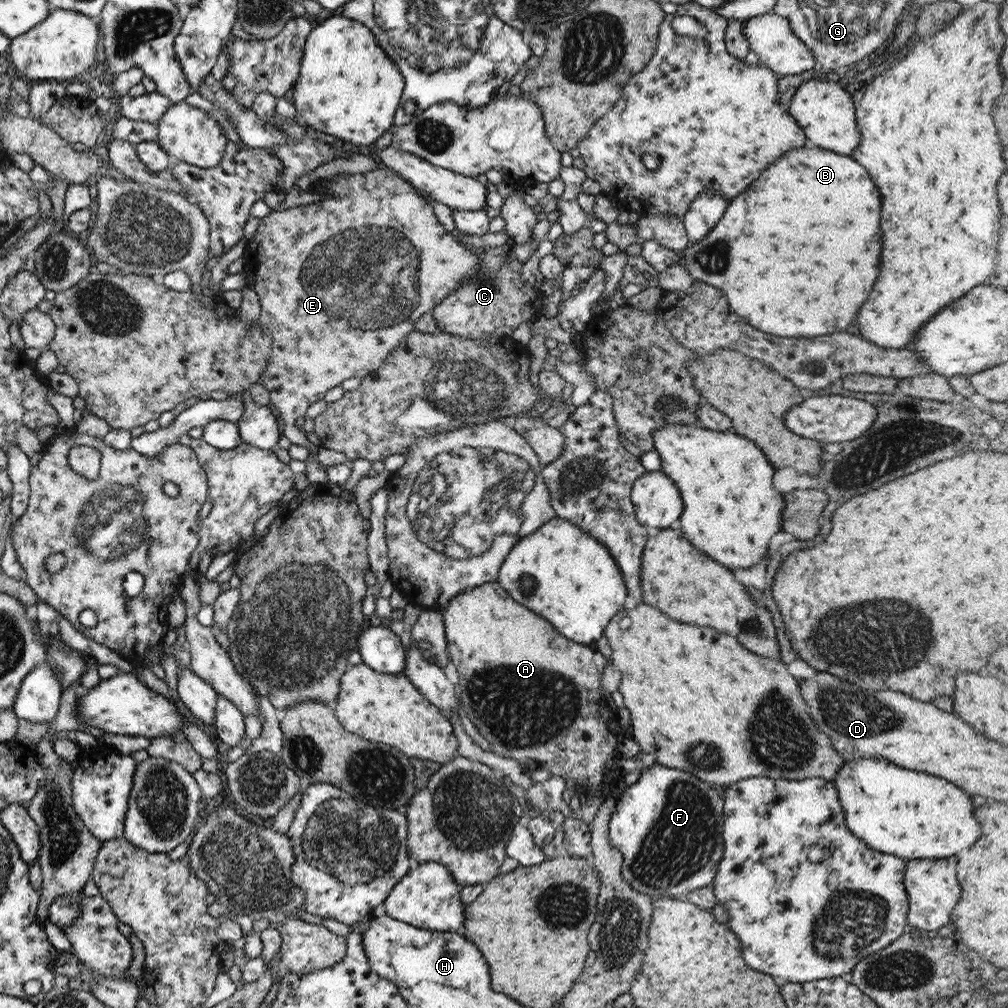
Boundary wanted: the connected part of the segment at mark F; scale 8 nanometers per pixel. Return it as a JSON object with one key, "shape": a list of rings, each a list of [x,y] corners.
{"shape":[[[649,763],[640,770],[638,779],[623,789],[616,801],[614,812],[607,822],[607,838],[610,845],[621,852],[621,878],[627,881],[633,890],[651,898],[680,898],[687,892],[711,886],[717,863],[723,853],[723,799],[709,783],[688,772]]]}

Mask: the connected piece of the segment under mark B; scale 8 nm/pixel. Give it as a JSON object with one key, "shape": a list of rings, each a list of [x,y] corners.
{"shape":[[[807,146],[809,148],[797,148],[791,152],[785,152],[773,164],[769,164],[755,178],[755,182],[751,182],[745,191],[728,202],[727,209],[711,233],[707,234],[705,238],[701,238],[699,242],[688,243],[683,249],[684,260],[682,262],[684,262],[685,269],[691,278],[717,287],[723,293],[731,312],[735,312],[739,318],[745,320],[746,324],[761,332],[779,337],[818,338],[845,330],[853,322],[859,306],[867,298],[867,292],[871,292],[871,284],[875,282],[875,276],[879,274],[879,250],[881,250],[879,218],[881,216],[879,216],[879,192],[877,192],[877,188],[869,180],[867,172],[855,160],[851,160],[847,156],[833,154],[833,152],[819,147]]]}

